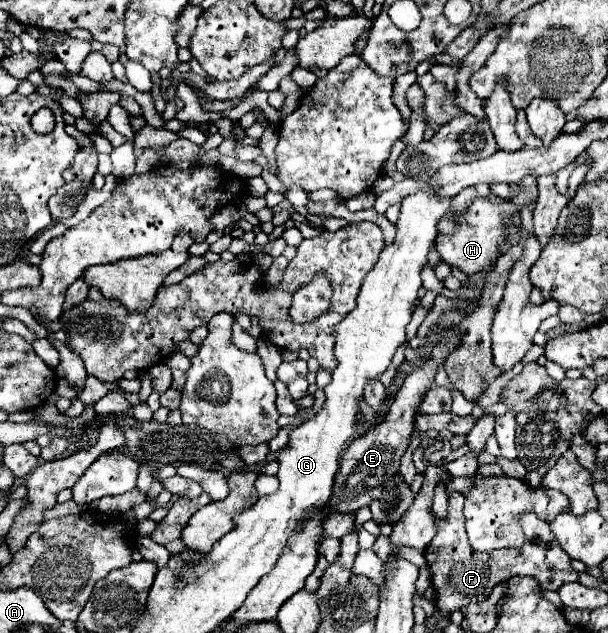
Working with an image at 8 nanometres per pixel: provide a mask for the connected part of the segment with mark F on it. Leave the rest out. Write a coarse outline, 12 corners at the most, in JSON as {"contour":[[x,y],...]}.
{"contour":[[464,494],[426,548],[436,608],[482,602],[498,582],[532,576],[544,590],[578,582],[534,512],[520,548],[472,550]]}

